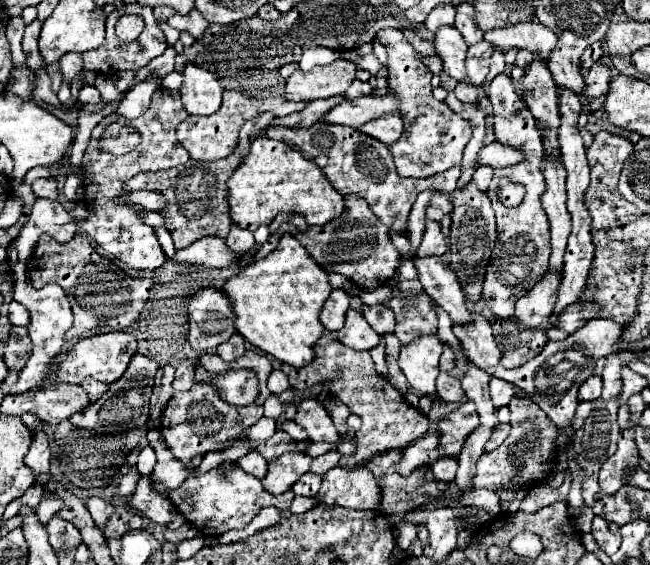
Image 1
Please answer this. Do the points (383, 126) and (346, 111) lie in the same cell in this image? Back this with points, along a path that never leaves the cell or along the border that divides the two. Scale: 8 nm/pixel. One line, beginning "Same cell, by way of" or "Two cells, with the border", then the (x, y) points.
Two cells, with the border (359, 129), (360, 127), (362, 127), (362, 125), (368, 123), (368, 121), (371, 121), (372, 119), (377, 119), (382, 115), (400, 114)

